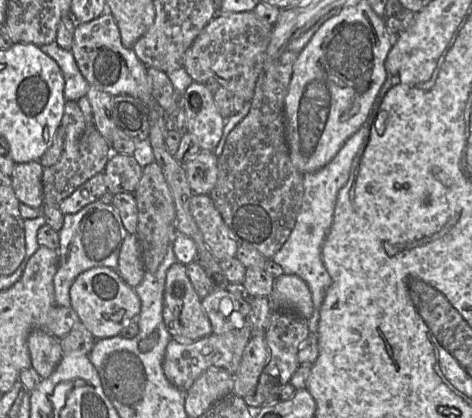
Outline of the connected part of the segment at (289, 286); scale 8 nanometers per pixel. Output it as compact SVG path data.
M283 273L277 277L267 298L271 303L272 312L290 312L308 321L314 311L310 289L297 275Z

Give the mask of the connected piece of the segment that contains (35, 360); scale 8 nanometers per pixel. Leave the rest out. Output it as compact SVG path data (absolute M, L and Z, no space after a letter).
M35 329L29 334L27 344L32 368L42 379L49 377L64 355L59 340L46 330Z

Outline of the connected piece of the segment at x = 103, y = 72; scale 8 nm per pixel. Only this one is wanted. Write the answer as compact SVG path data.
M110 12L86 23L77 23L74 30L71 52L76 64L90 85L105 91L110 96L130 95L141 100L153 119L167 114L152 95L147 66L138 59L133 49L123 46L118 25Z

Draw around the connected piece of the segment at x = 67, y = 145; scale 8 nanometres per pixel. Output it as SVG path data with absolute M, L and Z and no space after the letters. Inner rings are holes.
M66 100L60 125L65 131L64 147L56 164L43 168L42 185L44 203L53 206L69 197L80 185L96 174L103 172L112 154L110 144L97 130L96 126L86 129L86 119L77 101ZM84 133L83 138L81 135Z

